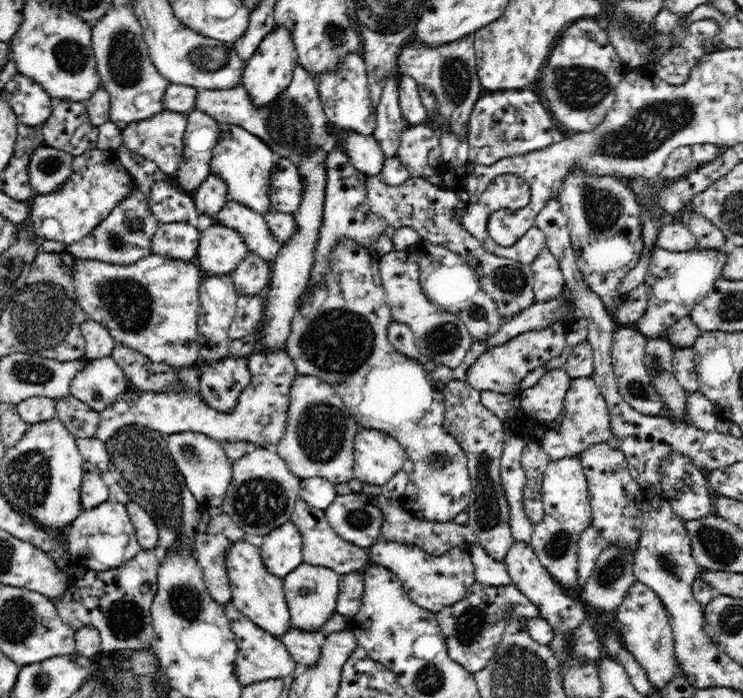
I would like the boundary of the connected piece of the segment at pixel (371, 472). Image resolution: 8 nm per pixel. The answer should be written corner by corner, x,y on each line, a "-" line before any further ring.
359,427
354,445
353,475
363,483
382,486
408,459
405,448
389,434

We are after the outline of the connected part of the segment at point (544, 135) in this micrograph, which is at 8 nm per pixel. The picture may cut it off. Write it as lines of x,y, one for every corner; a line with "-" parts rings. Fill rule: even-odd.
527,89
486,93
475,103
467,122
467,143
471,163
491,165
504,157
542,150
565,138
542,103
539,93

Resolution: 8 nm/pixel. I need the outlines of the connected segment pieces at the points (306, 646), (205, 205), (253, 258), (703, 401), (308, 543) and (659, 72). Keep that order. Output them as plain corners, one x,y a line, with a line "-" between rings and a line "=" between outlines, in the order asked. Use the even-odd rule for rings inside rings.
292,626
280,640
300,668
315,666
320,659
322,638
317,633
=
210,176
192,193
196,207
202,215
214,218
228,202
227,185
218,176
=
249,251
229,275
239,295
255,295
269,287
271,269
272,263
=
699,390
687,393
687,422
700,430
712,432
722,418
717,408
=
298,498
291,521
298,528
303,542
303,562
309,565
331,568
339,575
363,572
370,565
369,551
344,540
330,526
325,511
310,506
=
712,19
692,23
684,40
656,62
656,76
668,84
681,85
689,77
691,68
707,53
706,44
716,32
718,23

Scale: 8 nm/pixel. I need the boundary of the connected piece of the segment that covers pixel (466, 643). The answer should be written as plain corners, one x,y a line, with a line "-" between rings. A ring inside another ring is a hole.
475,582
465,593
462,600
442,608
435,615
447,644
447,654
467,672
474,674
489,664
510,618
539,617
539,610
514,583
495,587

